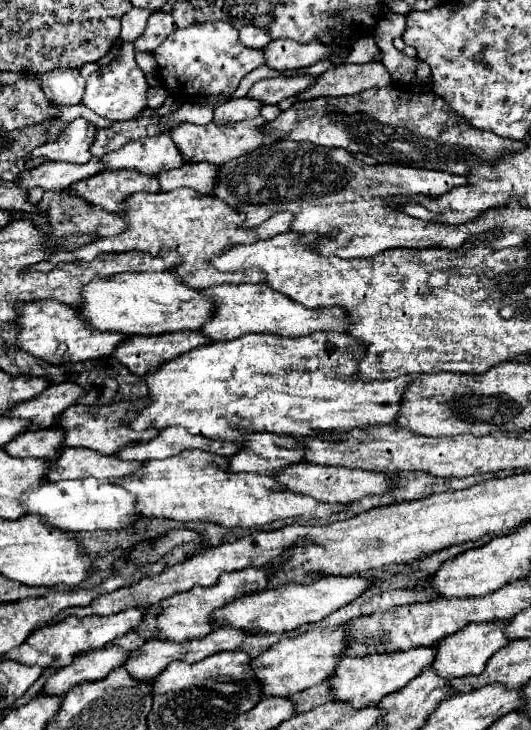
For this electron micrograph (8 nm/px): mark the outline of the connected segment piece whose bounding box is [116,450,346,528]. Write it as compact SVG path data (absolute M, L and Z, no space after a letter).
M184 450L164 460L144 462L132 476L118 478L124 490L132 492L138 502L136 510L142 518L172 520L208 520L228 528L254 528L282 518L324 518L346 510L346 504L322 504L310 496L282 490L276 480L266 474L230 472L226 456L214 456L200 450Z

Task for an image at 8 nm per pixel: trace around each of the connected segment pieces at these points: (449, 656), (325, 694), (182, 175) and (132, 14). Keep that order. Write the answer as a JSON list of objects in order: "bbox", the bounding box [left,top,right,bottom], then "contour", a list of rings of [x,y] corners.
[{"bbox":[432,620,510,680],"contour":[[[492,620],[488,624],[468,624],[464,626],[464,630],[442,638],[438,642],[438,652],[436,652],[432,668],[440,672],[442,678],[448,678],[448,680],[458,676],[468,676],[468,674],[480,674],[486,662],[490,660],[490,656],[510,642],[504,632],[506,626],[508,626],[508,620]]]},{"bbox":[292,680,332,714],"contour":[[[324,680],[324,682],[320,682],[320,684],[312,686],[312,688],[306,688],[306,690],[302,690],[302,692],[296,692],[296,694],[292,696],[292,702],[294,702],[294,706],[296,706],[296,714],[308,712],[308,710],[312,710],[312,708],[316,708],[316,706],[328,702],[328,700],[332,700],[330,680]]]},{"bbox":[156,164,216,194],"contour":[[[184,164],[176,170],[160,172],[160,176],[156,176],[156,178],[160,182],[160,190],[164,190],[164,192],[186,186],[196,192],[208,194],[214,188],[216,166],[212,166],[212,164]]]},{"bbox":[120,8,152,42],"contour":[[[132,8],[132,10],[124,16],[124,20],[122,20],[122,34],[120,34],[120,38],[122,38],[124,42],[132,42],[134,38],[138,38],[140,32],[146,28],[148,16],[152,16],[152,12],[142,10],[142,8]]]}]

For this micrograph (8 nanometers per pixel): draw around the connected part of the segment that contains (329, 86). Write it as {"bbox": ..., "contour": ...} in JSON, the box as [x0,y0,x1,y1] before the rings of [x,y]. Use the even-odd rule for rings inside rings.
{"bbox":[296,62,390,100],"contour":[[[382,62],[338,64],[316,76],[316,84],[300,92],[296,98],[310,100],[318,96],[348,96],[374,86],[388,86],[390,80],[390,72],[382,66]]]}

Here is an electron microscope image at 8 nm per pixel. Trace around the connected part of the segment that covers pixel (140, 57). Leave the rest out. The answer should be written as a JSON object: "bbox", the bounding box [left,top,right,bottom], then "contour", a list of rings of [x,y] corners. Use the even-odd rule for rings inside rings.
{"bbox":[136,52,156,74],"contour":[[[136,52],[136,62],[138,62],[138,66],[148,74],[148,72],[154,72],[154,68],[156,68],[156,60],[154,60],[154,56],[150,54],[150,52]]]}

